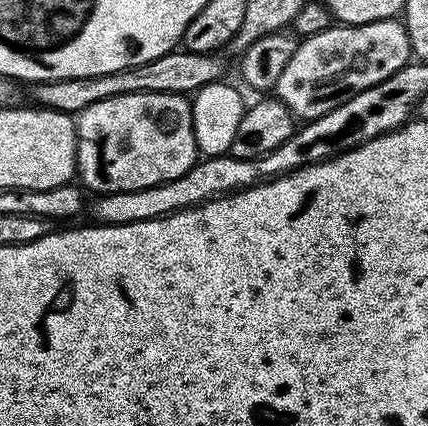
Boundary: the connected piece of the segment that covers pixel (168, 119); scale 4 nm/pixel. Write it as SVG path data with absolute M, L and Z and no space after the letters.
M121 94L93 102L84 112L78 113L75 125L77 134L77 176L84 189L95 194L145 190L189 171L197 163L195 131L191 117L191 100L177 94Z

